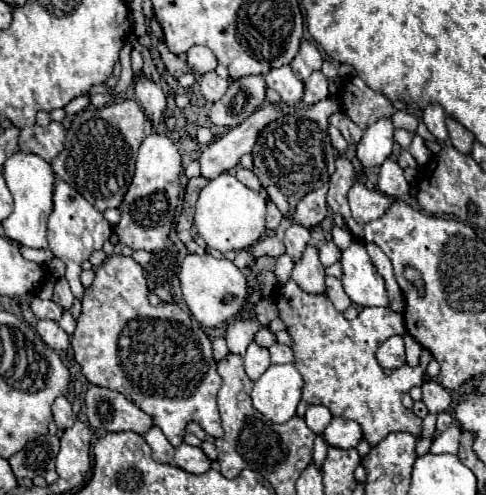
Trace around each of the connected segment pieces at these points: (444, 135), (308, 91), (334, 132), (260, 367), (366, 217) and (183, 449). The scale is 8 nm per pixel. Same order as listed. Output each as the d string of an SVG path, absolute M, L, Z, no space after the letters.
M430 103L424 113L422 113L422 121L426 123L428 131L438 139L438 141L446 141L448 139L448 129L446 129L446 113L438 103Z
M314 71L310 79L304 83L304 103L314 105L328 97L328 79L322 75L322 71Z
M330 125L330 129L328 129L328 133L330 133L330 139L332 139L332 145L334 145L334 149L338 149L338 153L346 153L346 149L348 149L348 143L344 141L342 133L340 133L336 127L332 127L332 125Z
M256 343L248 345L248 351L244 355L244 365L246 365L246 375L256 381L268 367L270 367L270 353L266 347L260 347Z
M362 183L352 185L352 189L348 191L350 211L352 211L352 217L358 225L366 225L368 221L382 217L388 209L390 201L392 201L390 197L386 197L378 191L370 191Z
M180 443L176 447L176 457L174 457L174 463L188 471L188 473L194 473L194 475L200 475L200 473L206 473L210 469L210 459L204 455L204 451L200 447L192 447L188 443Z

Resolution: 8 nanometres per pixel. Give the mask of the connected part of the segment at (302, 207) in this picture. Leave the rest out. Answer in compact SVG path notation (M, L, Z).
M328 183L322 185L320 189L310 191L296 207L296 215L294 221L304 225L304 227L314 227L318 223L322 223L322 219L328 213L328 203L326 203L326 191L328 191Z

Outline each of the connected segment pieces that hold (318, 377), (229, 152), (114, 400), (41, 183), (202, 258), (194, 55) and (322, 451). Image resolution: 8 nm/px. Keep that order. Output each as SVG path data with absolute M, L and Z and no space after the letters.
M294 281L278 289L276 305L280 319L294 339L294 364L304 377L302 399L308 405L326 405L334 417L358 421L370 445L378 445L392 431L410 431L412 435L422 431L422 419L410 409L404 409L402 395L422 383L424 365L432 355L424 349L420 357L422 367L400 367L390 377L384 375L376 361L380 343L406 331L400 313L390 307L364 307L356 321L346 321L326 295L308 295Z
M270 103L256 109L244 123L230 129L226 135L222 135L218 141L204 149L204 153L198 159L200 175L210 181L220 173L236 167L240 157L252 151L260 129L266 127L270 121L278 119L280 115L282 111Z
M92 385L86 391L86 415L94 429L110 433L134 431L142 435L152 427L150 415L146 415L138 405L128 401L122 393L98 385Z
M12 153L4 167L4 179L6 185L14 197L14 211L12 215L2 223L2 229L8 239L14 239L26 247L32 249L46 249L46 221L52 211L52 189L54 189L54 171L48 161L44 161L38 155L32 153Z
M190 253L182 261L178 279L180 279L184 303L188 305L192 317L200 321L204 327L222 327L228 319L236 317L244 305L246 277L232 261L216 259L210 253L204 255Z
M190 47L188 65L196 75L204 75L208 71L214 71L218 61L216 61L216 55L208 47Z
M318 433L316 441L314 441L314 463L320 467L326 459L326 451L328 451L328 443L326 439L322 439L322 433Z

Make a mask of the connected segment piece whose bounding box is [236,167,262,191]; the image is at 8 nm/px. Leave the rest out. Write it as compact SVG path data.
M238 169L236 171L236 177L238 177L238 181L240 183L244 183L246 187L250 187L252 191L260 191L262 189L262 183L260 183L260 179L254 175L254 171L250 171L250 169Z

